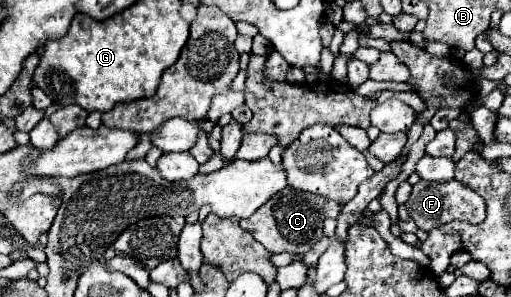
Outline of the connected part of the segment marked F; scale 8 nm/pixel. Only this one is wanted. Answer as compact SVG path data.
M419 181L417 185L413 185L411 197L405 201L405 207L407 207L411 219L415 221L415 225L423 231L431 231L431 229L435 229L443 223L455 221L455 219L477 225L485 217L483 197L477 195L475 191L471 191L469 187L463 187L463 183L459 183L459 181L445 181L445 183Z

